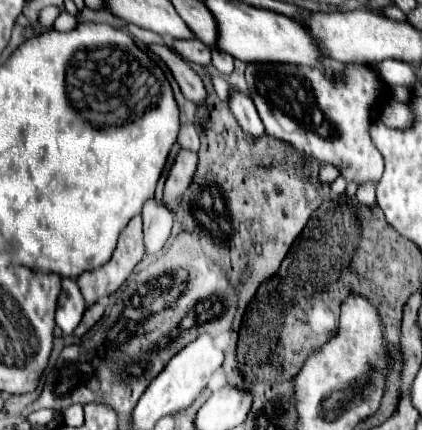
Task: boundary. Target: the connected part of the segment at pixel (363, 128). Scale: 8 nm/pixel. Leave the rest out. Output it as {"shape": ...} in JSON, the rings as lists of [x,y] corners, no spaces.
{"shape":[[[248,63],[246,83],[268,135],[294,145],[306,157],[338,167],[346,181],[364,185],[382,177],[384,161],[368,135],[370,109],[384,105],[382,95],[386,89],[374,69],[352,65],[342,81],[332,81],[318,69],[302,65]]]}

